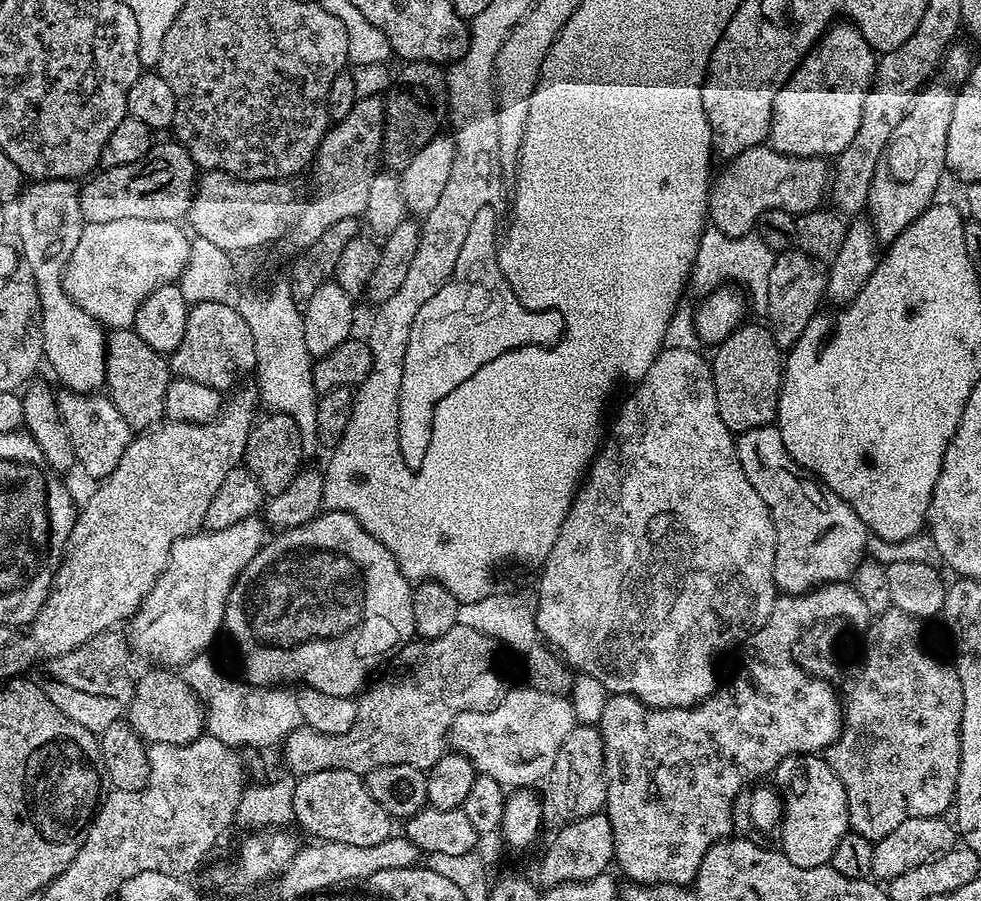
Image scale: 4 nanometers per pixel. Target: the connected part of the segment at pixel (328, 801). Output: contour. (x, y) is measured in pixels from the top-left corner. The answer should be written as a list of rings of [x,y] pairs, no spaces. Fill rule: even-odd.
[[[322,770],[321,772],[315,772],[309,776],[301,776],[295,781],[293,790],[292,790],[292,814],[295,820],[295,823],[298,825],[301,824],[306,831],[309,832],[309,837],[317,838],[319,840],[337,840],[338,842],[350,842],[354,846],[374,846],[378,842],[388,839],[389,836],[393,835],[394,825],[393,817],[388,815],[386,810],[382,810],[382,806],[378,806],[378,802],[374,802],[374,798],[370,798],[370,790],[366,790],[364,785],[363,775],[359,772],[351,772],[350,770]]]

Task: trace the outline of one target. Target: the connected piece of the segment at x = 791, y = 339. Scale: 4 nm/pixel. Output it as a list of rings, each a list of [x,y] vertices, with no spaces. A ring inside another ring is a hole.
[[[803,250],[779,253],[770,270],[768,283],[767,327],[772,329],[774,342],[782,350],[793,348],[802,338],[806,326],[817,315],[820,299],[826,296],[826,276],[821,265]],[[820,268],[821,272],[820,272]]]

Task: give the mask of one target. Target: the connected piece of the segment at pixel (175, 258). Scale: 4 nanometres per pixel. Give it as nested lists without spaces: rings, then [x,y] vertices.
[[[121,218],[118,222],[85,223],[78,246],[65,268],[64,290],[74,303],[92,315],[105,329],[132,328],[136,323],[138,306],[158,286],[179,281],[190,254],[190,236],[175,220],[154,218]]]

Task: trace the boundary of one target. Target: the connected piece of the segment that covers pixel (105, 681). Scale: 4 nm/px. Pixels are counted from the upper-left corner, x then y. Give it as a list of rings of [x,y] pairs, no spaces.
[[[109,630],[87,640],[82,646],[47,661],[47,675],[58,682],[66,683],[83,693],[116,698],[128,706],[135,698],[138,672],[132,669],[134,653],[128,645],[127,635],[120,630]]]

